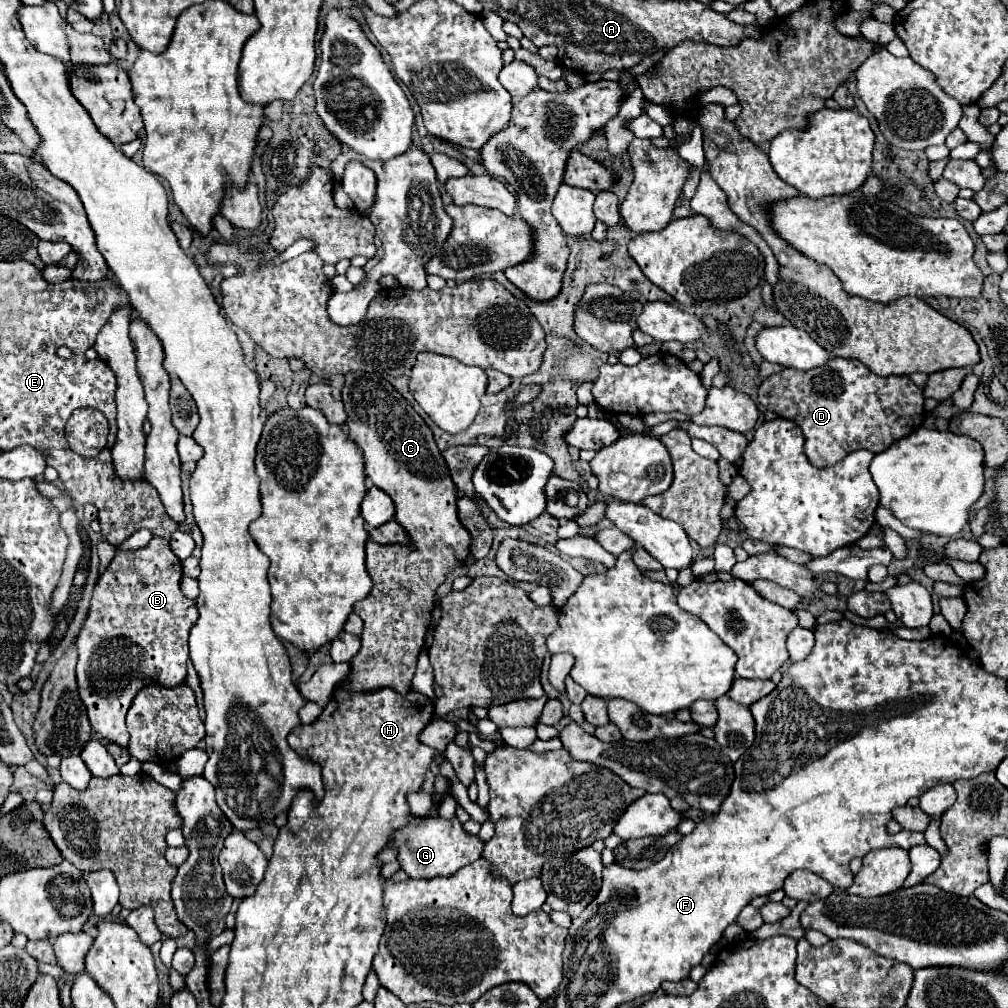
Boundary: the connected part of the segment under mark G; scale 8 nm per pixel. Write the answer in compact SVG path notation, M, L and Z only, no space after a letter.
M414 817L408 825L396 829L388 847L398 849L400 869L412 879L432 879L436 875L452 875L460 867L476 861L484 853L484 843L478 835L470 835L464 831L458 817Z

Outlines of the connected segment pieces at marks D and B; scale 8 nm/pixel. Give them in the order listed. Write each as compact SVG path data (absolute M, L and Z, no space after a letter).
M834 357L830 359L828 365L818 367L818 369L810 369L810 371L784 369L782 373L768 377L758 389L758 401L768 411L774 411L782 419L794 421L802 429L806 437L804 451L810 463L816 467L830 467L842 461L848 453L856 449L868 449L872 453L882 453L894 441L916 431L926 417L924 391L918 385L914 385L910 377L894 377L894 375L878 377L860 361L844 359L844 357Z
M154 537L148 547L140 551L118 551L104 575L100 575L88 619L76 639L78 647L78 693L86 705L90 725L102 737L118 745L128 745L128 729L124 723L132 697L150 681L158 681L166 687L176 687L186 677L188 661L188 631L198 621L198 607L192 599L186 599L180 591L182 565L172 553L168 539Z

